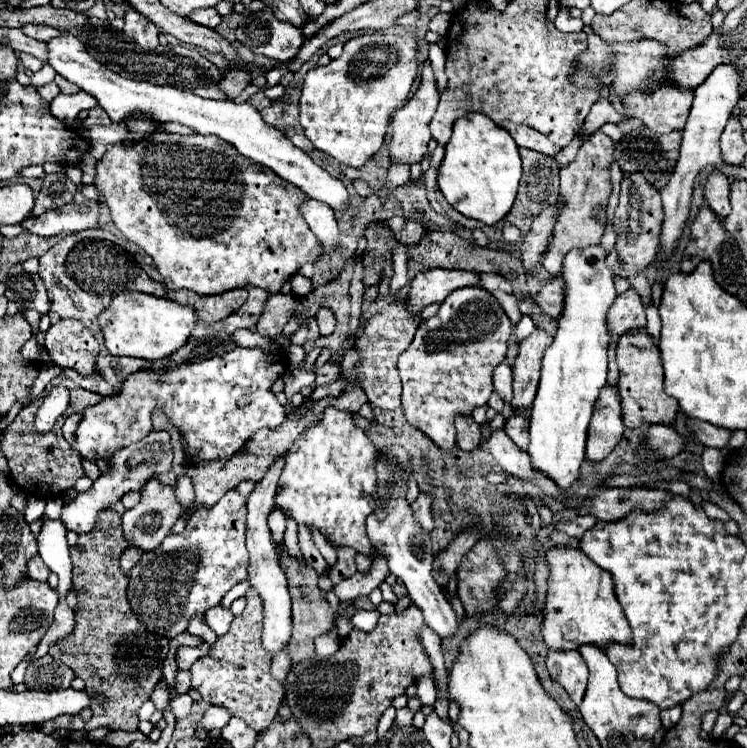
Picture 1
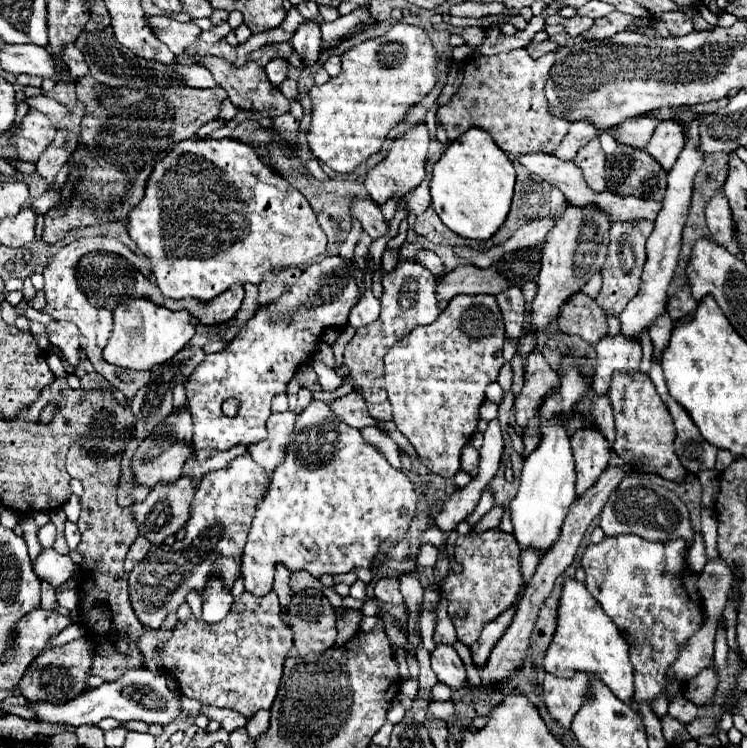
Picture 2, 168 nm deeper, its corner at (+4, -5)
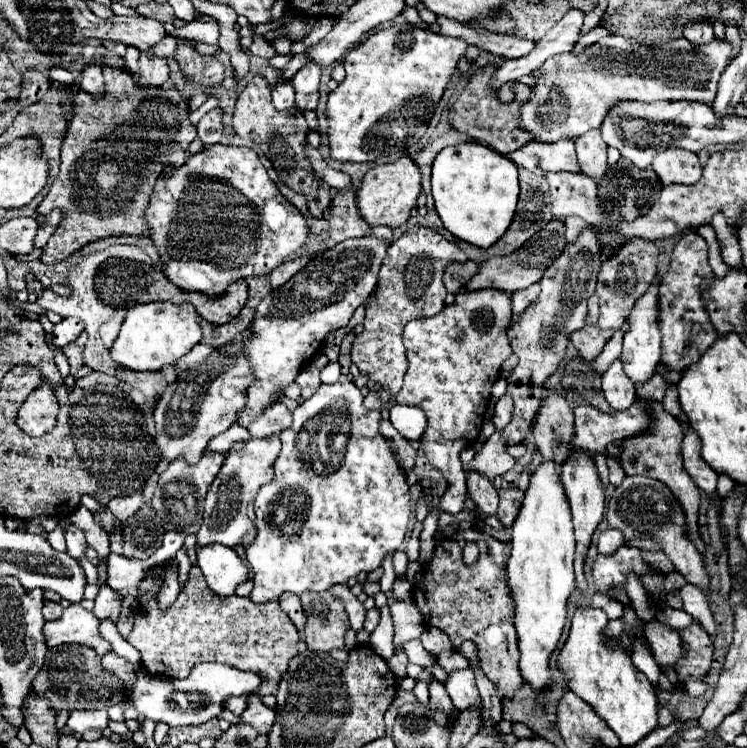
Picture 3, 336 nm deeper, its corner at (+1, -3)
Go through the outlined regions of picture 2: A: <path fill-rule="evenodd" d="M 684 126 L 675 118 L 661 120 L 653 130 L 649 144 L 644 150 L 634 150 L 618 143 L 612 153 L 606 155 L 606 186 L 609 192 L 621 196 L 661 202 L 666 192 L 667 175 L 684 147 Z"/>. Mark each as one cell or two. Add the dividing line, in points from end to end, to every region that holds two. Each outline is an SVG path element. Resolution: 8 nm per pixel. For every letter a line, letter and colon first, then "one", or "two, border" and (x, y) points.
A: two, border (643, 150), (650, 154), (667, 172)

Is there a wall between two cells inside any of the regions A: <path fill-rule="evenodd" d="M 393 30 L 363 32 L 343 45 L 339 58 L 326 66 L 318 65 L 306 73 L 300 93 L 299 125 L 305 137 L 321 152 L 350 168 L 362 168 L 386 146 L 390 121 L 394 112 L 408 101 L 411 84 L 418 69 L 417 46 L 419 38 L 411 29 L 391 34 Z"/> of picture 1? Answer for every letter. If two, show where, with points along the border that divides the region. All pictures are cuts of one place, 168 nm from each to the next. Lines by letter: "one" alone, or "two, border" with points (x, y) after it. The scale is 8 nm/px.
A: one

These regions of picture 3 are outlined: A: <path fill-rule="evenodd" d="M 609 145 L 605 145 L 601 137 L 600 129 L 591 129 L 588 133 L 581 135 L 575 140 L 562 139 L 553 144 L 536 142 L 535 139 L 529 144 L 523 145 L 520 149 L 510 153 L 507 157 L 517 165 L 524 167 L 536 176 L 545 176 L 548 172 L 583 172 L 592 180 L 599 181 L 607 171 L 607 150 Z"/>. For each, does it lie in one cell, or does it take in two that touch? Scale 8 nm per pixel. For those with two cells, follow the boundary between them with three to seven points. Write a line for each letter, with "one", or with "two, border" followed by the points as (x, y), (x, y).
A: two, border (574, 140), (576, 159), (581, 171)

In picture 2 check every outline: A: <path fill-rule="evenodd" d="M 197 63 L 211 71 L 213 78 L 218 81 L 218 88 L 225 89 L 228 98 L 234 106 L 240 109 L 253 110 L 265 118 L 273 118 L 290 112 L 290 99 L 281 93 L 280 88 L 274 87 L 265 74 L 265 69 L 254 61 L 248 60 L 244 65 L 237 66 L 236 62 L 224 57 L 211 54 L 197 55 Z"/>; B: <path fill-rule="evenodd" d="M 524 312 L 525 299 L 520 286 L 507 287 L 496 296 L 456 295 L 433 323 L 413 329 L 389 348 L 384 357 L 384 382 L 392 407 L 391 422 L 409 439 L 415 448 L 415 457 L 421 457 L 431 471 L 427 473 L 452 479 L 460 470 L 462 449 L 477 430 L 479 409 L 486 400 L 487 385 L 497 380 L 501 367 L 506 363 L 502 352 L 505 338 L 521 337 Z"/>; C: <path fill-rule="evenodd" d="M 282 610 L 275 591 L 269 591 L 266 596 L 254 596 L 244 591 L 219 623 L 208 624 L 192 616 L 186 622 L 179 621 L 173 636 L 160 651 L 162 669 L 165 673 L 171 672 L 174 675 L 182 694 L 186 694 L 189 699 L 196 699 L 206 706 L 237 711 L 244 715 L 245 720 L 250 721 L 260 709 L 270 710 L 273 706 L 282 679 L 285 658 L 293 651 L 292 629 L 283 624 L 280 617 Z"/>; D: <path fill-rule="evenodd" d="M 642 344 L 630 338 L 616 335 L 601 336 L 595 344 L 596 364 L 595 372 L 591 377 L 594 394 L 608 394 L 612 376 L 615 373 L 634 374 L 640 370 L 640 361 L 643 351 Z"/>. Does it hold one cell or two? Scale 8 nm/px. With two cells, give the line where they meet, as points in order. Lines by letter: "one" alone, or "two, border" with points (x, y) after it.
A: one
B: two, border (496, 296), (495, 300), (502, 316), (504, 331), (507, 336)
C: one
D: one

